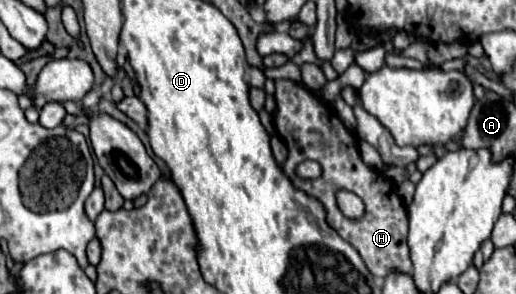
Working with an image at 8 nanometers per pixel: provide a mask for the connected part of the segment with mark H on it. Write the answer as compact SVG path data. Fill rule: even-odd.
M279 79L279 81L275 81L275 87L277 87L277 91L275 91L275 129L277 129L277 133L281 135L283 143L287 145L287 151L289 151L287 161L283 163L283 171L285 171L287 179L293 183L295 189L299 189L299 191L307 193L309 197L315 197L317 201L321 201L321 205L323 205L323 209L325 209L325 213L327 213L327 223L329 223L347 243L351 243L351 245L359 251L359 255L361 255L361 259L365 261L367 269L369 269L375 277L387 277L389 271L397 271L397 273L411 275L413 269L411 269L409 247L407 247L407 231L409 231L407 209L405 209L401 197L399 197L397 191L395 191L395 183L393 183L393 181L387 181L383 175L375 173L373 169L369 169L369 167L363 163L363 159L361 159L361 155L359 155L359 141L357 141L355 133L351 133L351 131L341 123L341 119L339 119L337 115L333 115L333 109L331 109L329 105L325 107L325 103L323 103L321 99L317 99L311 91L299 87L295 81L283 81L283 79ZM305 159L313 159L313 161L317 161L317 163L321 165L323 173L321 173L319 179L303 181L303 179L299 179L299 177L295 175L295 167L297 167L301 161L305 161ZM341 189L353 191L355 195L359 195L359 197L363 199L363 203L365 203L365 215L363 215L359 221L351 221L351 219L343 217L343 213L339 211L339 207L337 207L337 197L335 197L335 195L337 195Z

